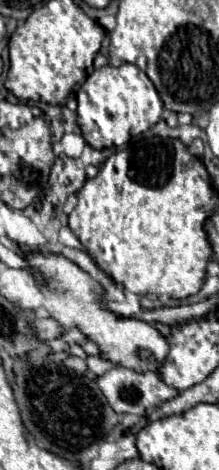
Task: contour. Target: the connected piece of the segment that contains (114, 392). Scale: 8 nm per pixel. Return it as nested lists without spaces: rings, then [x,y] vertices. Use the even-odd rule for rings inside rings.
[[[112,367],[104,375],[96,377],[96,385],[116,413],[132,413],[140,417],[146,415],[148,409],[178,395],[178,391],[170,389],[156,373],[136,373],[124,367]]]

